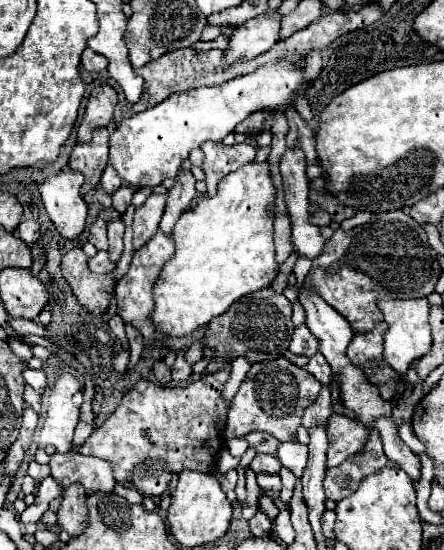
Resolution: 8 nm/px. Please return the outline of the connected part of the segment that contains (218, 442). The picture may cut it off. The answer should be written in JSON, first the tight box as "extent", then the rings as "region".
{"extent":[72,365,238,495],"region":[[[230,365],[192,381],[188,387],[164,387],[158,381],[140,377],[114,413],[82,445],[72,443],[72,451],[110,461],[116,481],[134,487],[142,495],[162,495],[170,485],[172,473],[182,469],[214,473],[222,489],[230,491],[238,481],[236,471],[232,469],[226,475],[216,473],[216,455],[224,447],[228,407],[222,399],[222,389],[228,375]]]}

